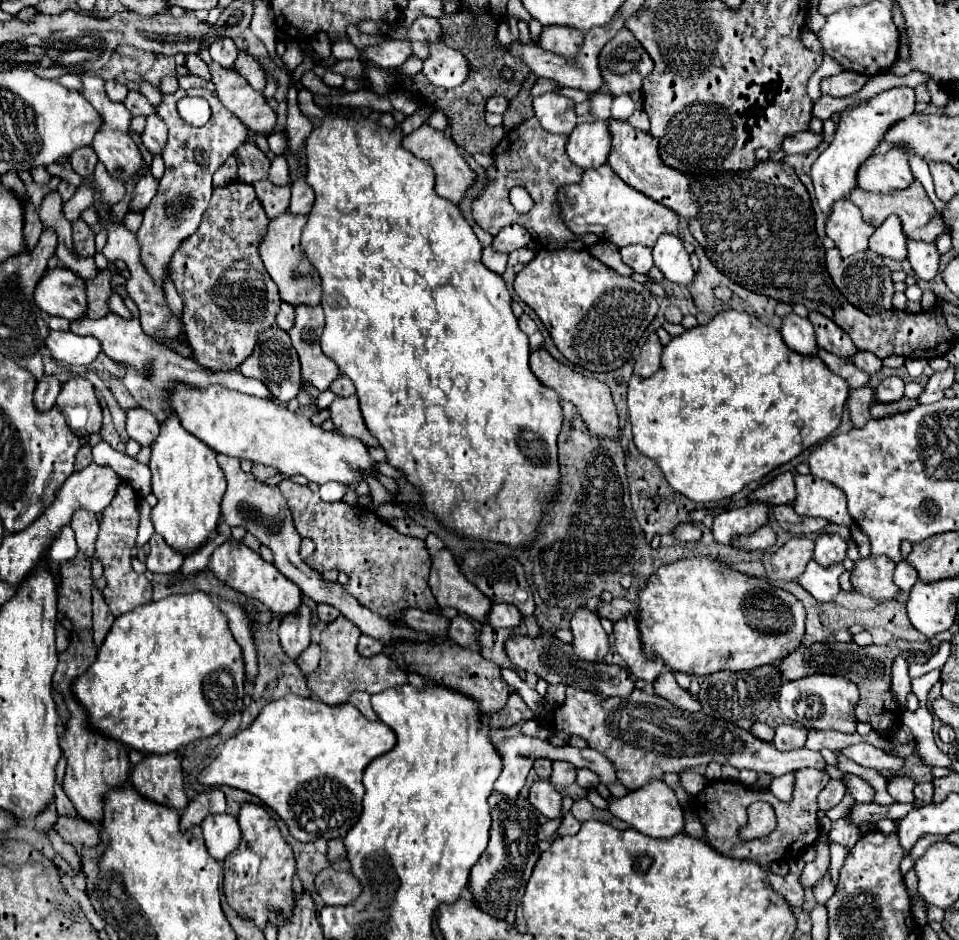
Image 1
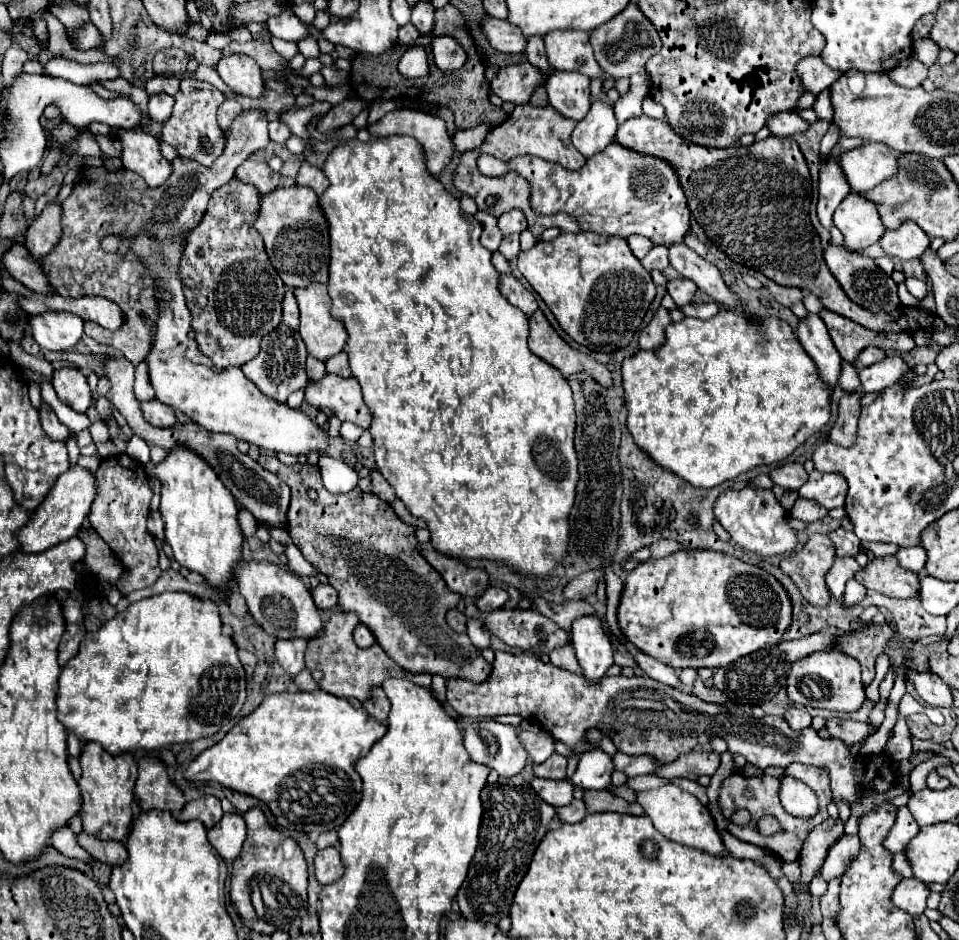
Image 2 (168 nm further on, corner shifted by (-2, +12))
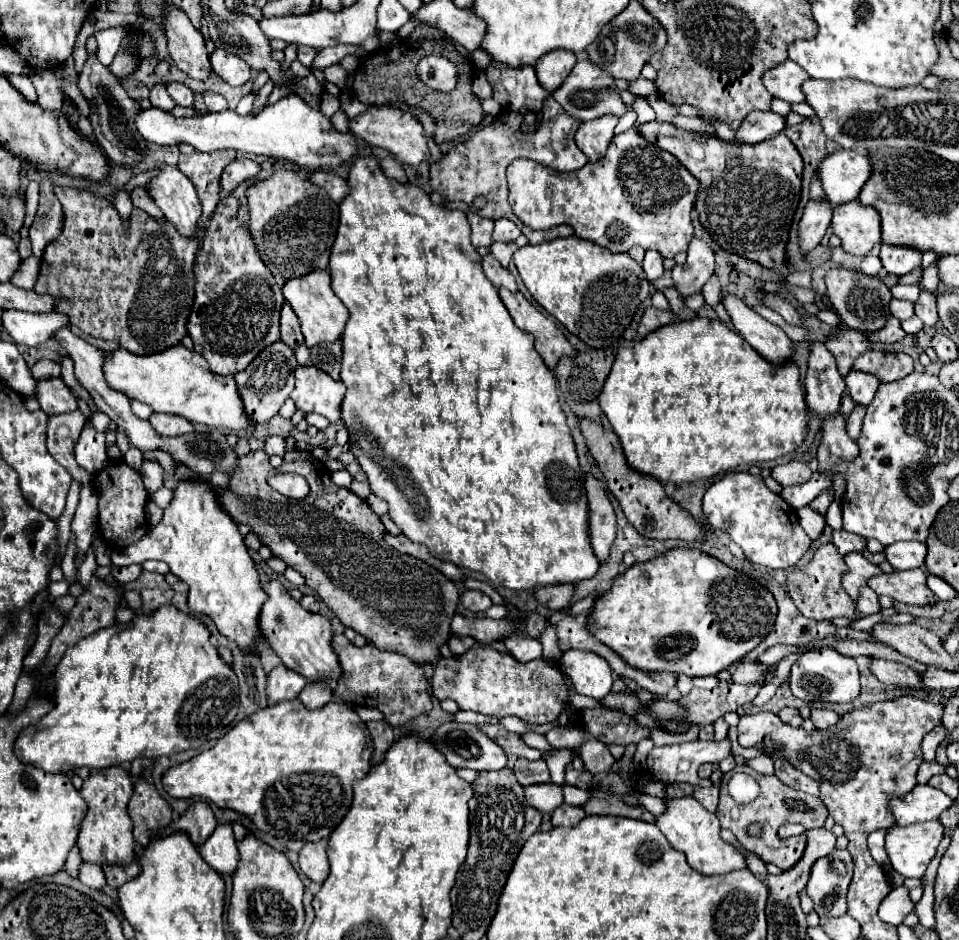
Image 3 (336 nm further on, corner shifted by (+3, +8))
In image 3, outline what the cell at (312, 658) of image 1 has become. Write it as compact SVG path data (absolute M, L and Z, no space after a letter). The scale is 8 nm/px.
M310 684L306 686L302 692L300 692L300 702L308 708L308 710L318 710L322 708L324 704L328 704L334 694L332 694L332 688L330 686L322 686L322 684Z

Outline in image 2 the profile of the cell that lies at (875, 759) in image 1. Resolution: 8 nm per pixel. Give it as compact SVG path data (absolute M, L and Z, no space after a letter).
M831 718L827 720L827 730L831 732L833 738L839 738L845 742L849 748L861 744L865 738L875 734L875 726L865 720L865 722L855 722L855 720L843 720L843 718Z

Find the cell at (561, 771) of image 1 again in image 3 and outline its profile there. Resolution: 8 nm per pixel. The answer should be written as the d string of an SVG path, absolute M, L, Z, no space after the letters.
M518 758L516 764L514 764L514 774L516 774L516 778L522 786L550 782L550 772L548 772L548 766L546 766L544 758L540 758L540 760Z

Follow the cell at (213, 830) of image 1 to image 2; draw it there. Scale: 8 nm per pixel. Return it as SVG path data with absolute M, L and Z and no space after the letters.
M237 812L225 814L223 820L219 820L213 828L207 830L207 838L209 838L211 846L225 860L233 860L239 854L239 850L245 842L245 834L247 834L245 820Z

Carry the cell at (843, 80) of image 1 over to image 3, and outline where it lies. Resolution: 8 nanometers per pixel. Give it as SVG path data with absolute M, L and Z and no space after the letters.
M786 60L782 64L778 64L776 68L768 70L762 80L766 90L774 96L780 98L784 102L804 102L804 92L802 92L802 82L808 80L808 72L804 72L804 68L800 68L796 62Z

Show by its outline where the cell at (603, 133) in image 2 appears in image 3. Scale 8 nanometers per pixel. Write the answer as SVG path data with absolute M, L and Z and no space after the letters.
M600 116L590 122L582 122L576 132L576 144L588 156L590 162L600 160L610 140L614 138L614 126L618 124L618 116Z

